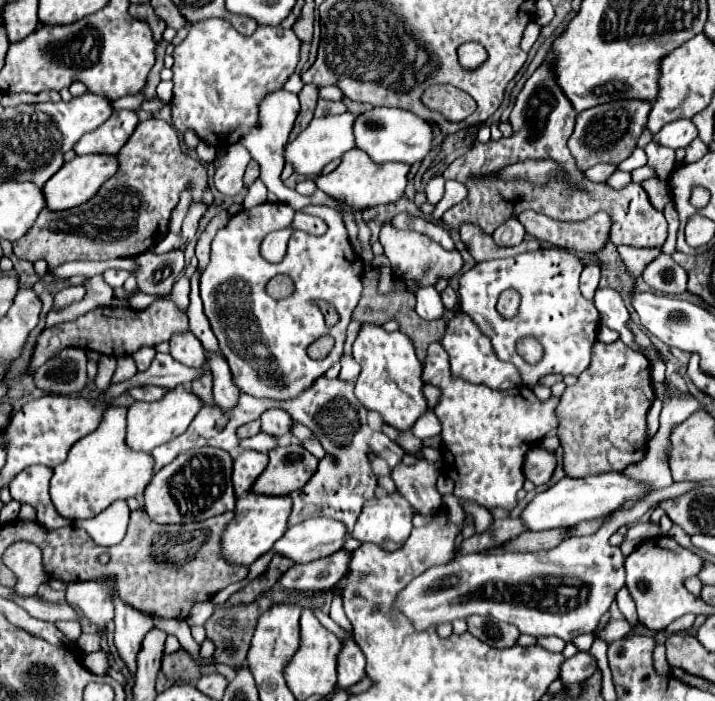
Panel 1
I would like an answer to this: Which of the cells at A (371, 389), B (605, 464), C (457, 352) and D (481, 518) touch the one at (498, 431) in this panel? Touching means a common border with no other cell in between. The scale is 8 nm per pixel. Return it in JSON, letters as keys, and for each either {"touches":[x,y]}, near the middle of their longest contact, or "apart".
{"A":{"touches":[421,374]},"B":{"touches":[557,415]},"C":{"touches":[468,380]},"D":{"touches":[475,502]}}

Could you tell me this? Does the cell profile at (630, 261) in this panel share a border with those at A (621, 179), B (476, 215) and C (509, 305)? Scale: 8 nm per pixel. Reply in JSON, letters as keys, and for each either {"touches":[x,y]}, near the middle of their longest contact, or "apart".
{"A":"apart","B":{"touches":[638,246]},"C":"apart"}

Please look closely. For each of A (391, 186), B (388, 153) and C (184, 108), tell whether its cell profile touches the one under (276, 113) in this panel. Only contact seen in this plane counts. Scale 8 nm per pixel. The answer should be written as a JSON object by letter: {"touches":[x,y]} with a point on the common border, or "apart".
{"A":{"touches":[328,194]},"B":"apart","C":{"touches":[259,113]}}

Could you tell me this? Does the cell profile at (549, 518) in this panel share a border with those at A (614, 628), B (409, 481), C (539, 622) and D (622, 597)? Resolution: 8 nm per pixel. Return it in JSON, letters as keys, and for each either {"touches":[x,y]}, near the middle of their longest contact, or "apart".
{"A":"apart","B":"apart","C":{"touches":[615,512]},"D":"apart"}

